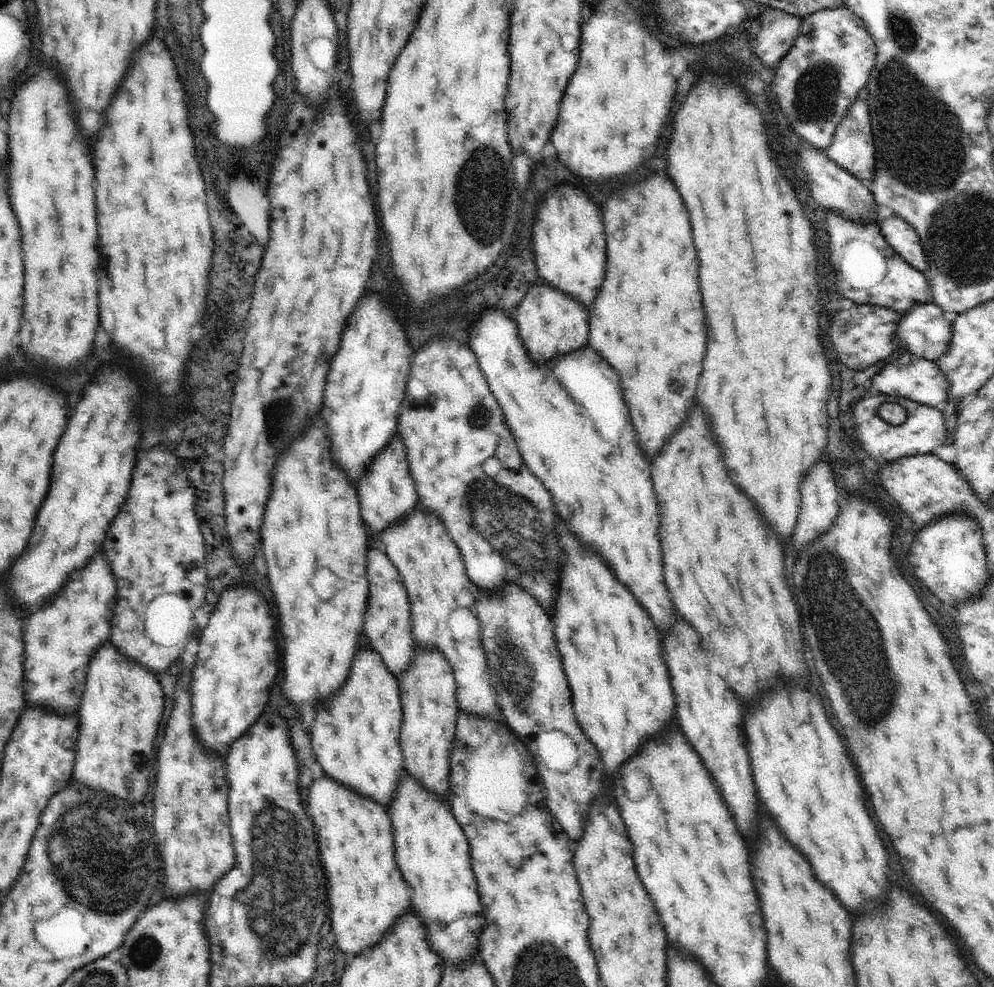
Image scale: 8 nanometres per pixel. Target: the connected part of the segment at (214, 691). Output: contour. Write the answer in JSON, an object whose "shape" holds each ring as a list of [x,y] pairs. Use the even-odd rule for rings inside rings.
{"shape":[[[230,586],[222,592],[200,636],[198,660],[192,674],[194,724],[208,750],[220,752],[220,748],[230,746],[268,706],[270,688],[280,666],[274,634],[276,620],[272,608],[258,590],[252,586]]]}

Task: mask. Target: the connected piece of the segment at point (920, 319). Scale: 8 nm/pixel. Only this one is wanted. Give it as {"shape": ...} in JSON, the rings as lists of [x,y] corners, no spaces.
{"shape":[[[930,302],[926,305],[917,306],[914,310],[902,315],[903,319],[897,326],[897,338],[900,345],[905,346],[908,353],[914,353],[916,356],[929,361],[937,361],[948,350],[952,338],[952,322],[944,318],[943,311],[938,305]]]}

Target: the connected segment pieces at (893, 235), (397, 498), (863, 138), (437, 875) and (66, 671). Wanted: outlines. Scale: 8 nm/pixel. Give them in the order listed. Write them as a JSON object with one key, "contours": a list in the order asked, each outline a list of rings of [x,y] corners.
{"contours":[[[[898,215],[880,223],[884,240],[910,265],[921,273],[928,268],[918,233]]],[[[394,434],[392,442],[374,456],[374,462],[370,462],[370,470],[366,470],[366,474],[358,482],[358,496],[362,506],[362,518],[366,526],[374,532],[382,532],[386,526],[404,518],[416,506],[418,494],[414,490],[414,480],[410,476],[406,460],[406,446],[400,434]]],[[[858,98],[854,101],[845,117],[836,127],[832,144],[824,152],[832,162],[841,166],[848,174],[854,175],[854,178],[864,182],[866,185],[872,184],[875,179],[876,151],[867,101],[861,101]]],[[[412,776],[402,778],[396,788],[398,790],[394,792],[388,814],[394,826],[398,868],[402,870],[408,886],[414,888],[412,906],[428,926],[430,946],[434,946],[444,960],[466,960],[476,952],[478,934],[484,926],[484,908],[472,874],[470,844],[466,834],[452,816],[452,808],[446,798],[430,792]]],[[[102,552],[94,554],[78,574],[82,574],[82,578],[68,580],[54,598],[46,600],[40,610],[28,618],[24,632],[28,702],[48,704],[66,714],[76,712],[80,706],[90,658],[106,640],[110,640],[116,604],[116,578]]]]}

